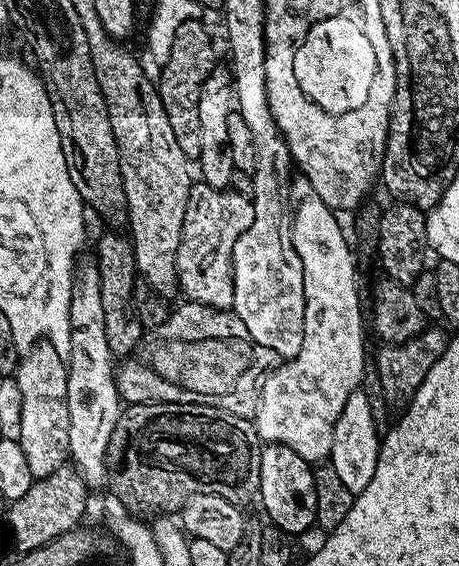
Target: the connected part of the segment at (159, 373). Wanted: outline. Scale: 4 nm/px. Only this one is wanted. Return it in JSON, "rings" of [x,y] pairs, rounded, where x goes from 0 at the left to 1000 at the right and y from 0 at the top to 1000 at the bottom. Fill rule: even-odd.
{"rings":[[[418,532],[397,534],[397,542],[386,551],[370,555],[338,578],[322,580],[309,590],[303,610],[281,629],[275,629],[261,645],[253,650],[251,661],[255,666],[255,693],[266,701],[275,714],[292,712],[431,712],[434,716],[451,716],[453,719],[475,719],[495,730],[512,730],[514,733],[532,733],[536,737],[558,735],[560,710],[569,700],[569,689],[577,678],[577,664],[606,647],[608,629],[590,617],[582,617],[573,610],[551,604],[545,590],[538,588],[538,578],[529,572],[525,562],[499,546],[475,546],[471,542],[453,542],[440,535],[423,535]]]}

